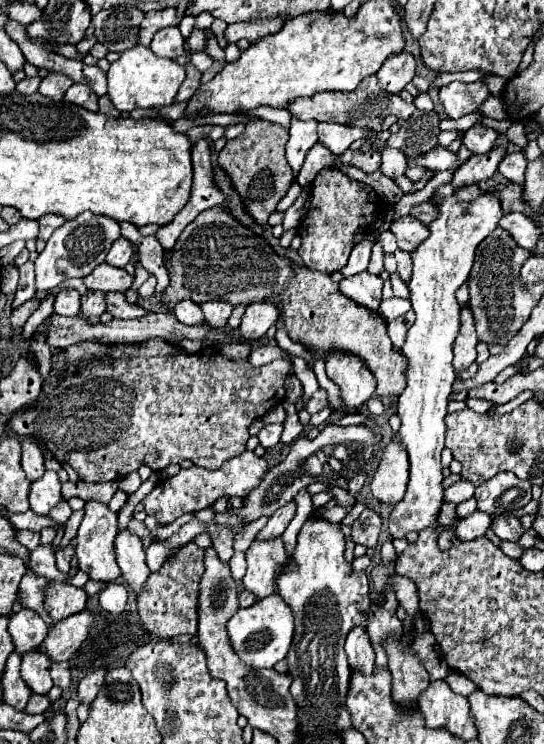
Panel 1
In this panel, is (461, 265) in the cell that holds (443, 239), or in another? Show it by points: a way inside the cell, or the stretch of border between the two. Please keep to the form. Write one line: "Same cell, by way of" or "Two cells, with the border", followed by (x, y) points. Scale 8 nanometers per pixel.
Same cell, by way of (456, 250)

